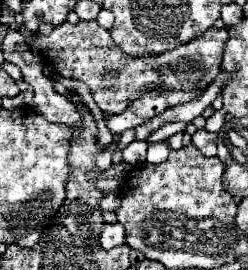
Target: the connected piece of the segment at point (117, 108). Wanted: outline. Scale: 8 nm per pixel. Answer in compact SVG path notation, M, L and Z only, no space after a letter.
M95 20L91 22L79 22L79 24L61 24L57 26L49 36L35 34L29 39L25 25L19 27L25 41L37 48L49 64L61 72L63 78L73 76L87 84L87 88L93 94L95 104L105 114L121 114L127 110L129 102L137 100L141 92L147 92L151 86L165 86L165 88L183 88L183 90L205 90L219 74L221 66L221 54L223 46L227 42L229 30L207 30L203 36L197 36L197 40L191 40L189 44L181 44L179 48L173 48L171 52L155 54L155 56L143 56L133 58L127 56L115 42L111 40L109 30L99 26Z

